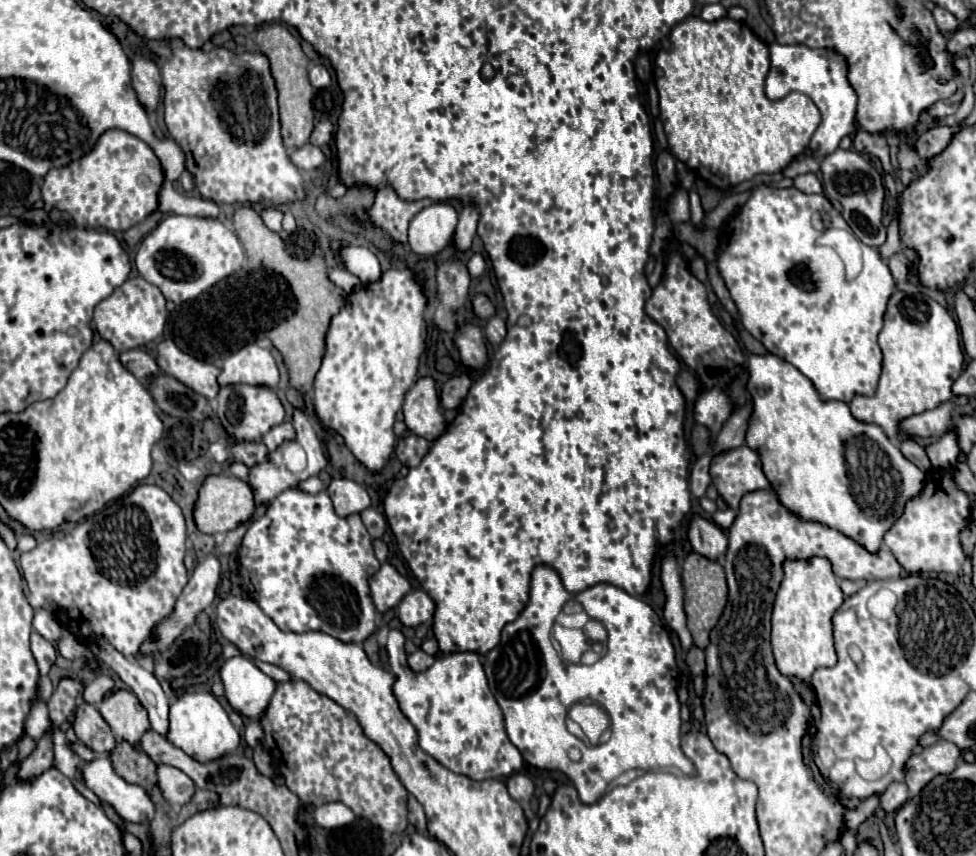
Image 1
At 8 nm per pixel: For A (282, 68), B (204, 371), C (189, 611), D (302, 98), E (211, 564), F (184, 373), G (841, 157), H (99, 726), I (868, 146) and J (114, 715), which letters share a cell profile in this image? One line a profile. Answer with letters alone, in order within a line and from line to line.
A D
B F
C E
G
H
I
J

